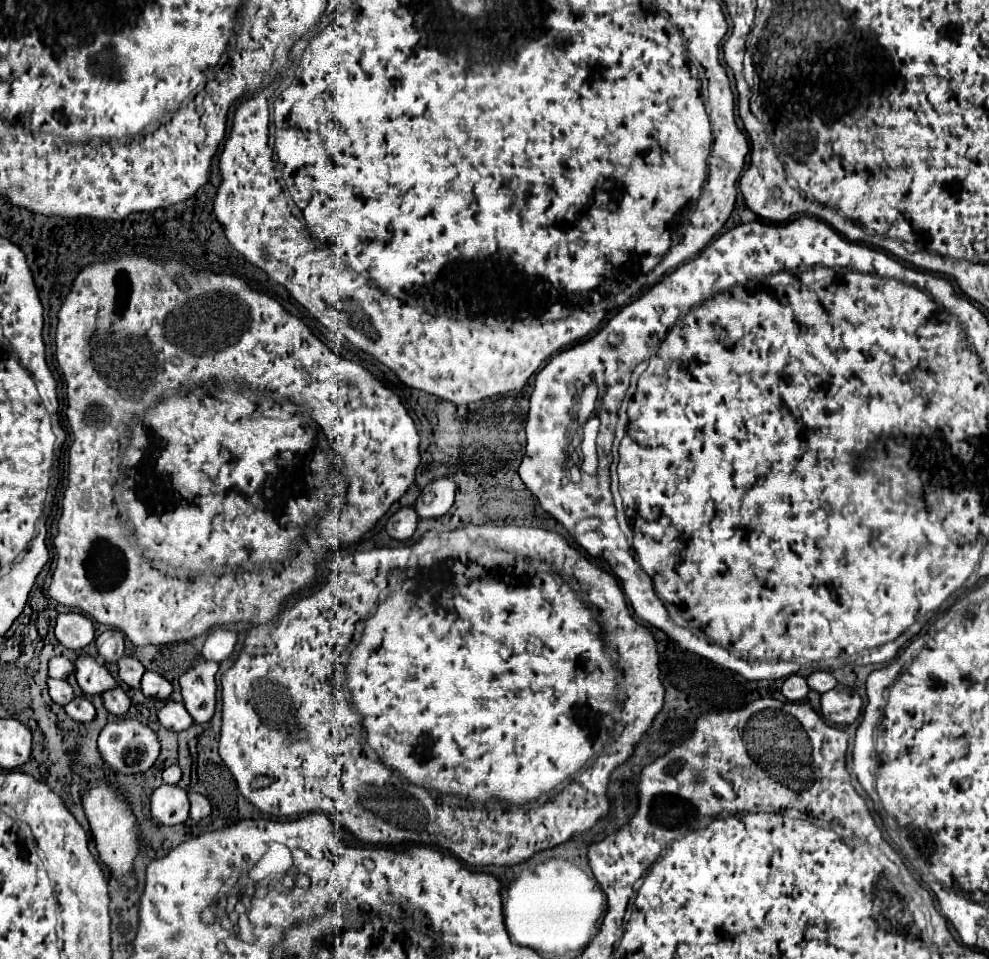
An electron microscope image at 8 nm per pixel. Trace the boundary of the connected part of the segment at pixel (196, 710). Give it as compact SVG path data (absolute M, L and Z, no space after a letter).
M202 661L180 677L184 707L194 723L208 723L216 709L216 671L218 663Z

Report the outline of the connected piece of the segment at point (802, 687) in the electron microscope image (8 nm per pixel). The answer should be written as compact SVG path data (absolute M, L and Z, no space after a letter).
M790 675L786 677L784 685L782 685L782 695L788 699L788 701L802 701L806 695L808 695L810 687L806 683L804 677L800 675Z

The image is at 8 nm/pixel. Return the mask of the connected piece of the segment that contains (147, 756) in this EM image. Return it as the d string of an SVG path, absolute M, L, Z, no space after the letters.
M118 719L114 723L108 723L102 731L100 731L100 737L98 737L98 749L100 749L100 755L102 759L118 773L124 773L124 775L132 775L132 773L144 773L148 771L154 761L158 759L160 755L160 743L158 743L158 737L156 733L136 721L136 719Z

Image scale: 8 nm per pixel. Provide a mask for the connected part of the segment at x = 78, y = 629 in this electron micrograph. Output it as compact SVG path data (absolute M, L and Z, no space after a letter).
M60 613L56 623L56 639L72 651L80 651L94 641L92 621L80 613Z

